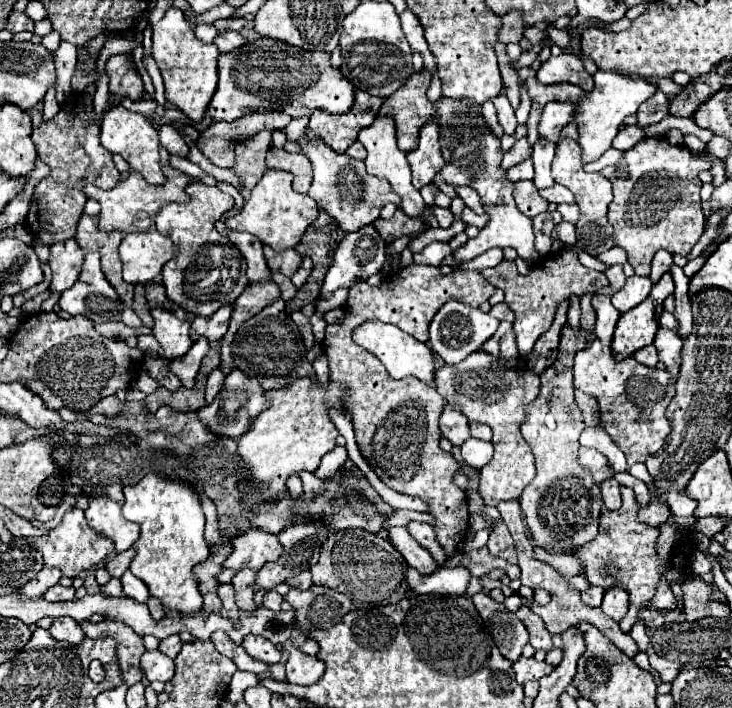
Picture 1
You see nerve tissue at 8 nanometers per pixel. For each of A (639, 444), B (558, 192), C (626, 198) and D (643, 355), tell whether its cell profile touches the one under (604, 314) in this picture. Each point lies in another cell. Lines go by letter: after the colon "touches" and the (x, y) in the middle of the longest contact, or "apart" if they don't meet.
A: touches (603, 343)
B: apart
C: apart
D: apart

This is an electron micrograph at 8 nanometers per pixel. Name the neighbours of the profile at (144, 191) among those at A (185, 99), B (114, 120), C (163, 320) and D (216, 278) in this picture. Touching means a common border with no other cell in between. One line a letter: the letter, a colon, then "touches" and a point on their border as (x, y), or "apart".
A: apart
B: touches (145, 180)
C: apart
D: touches (171, 202)

